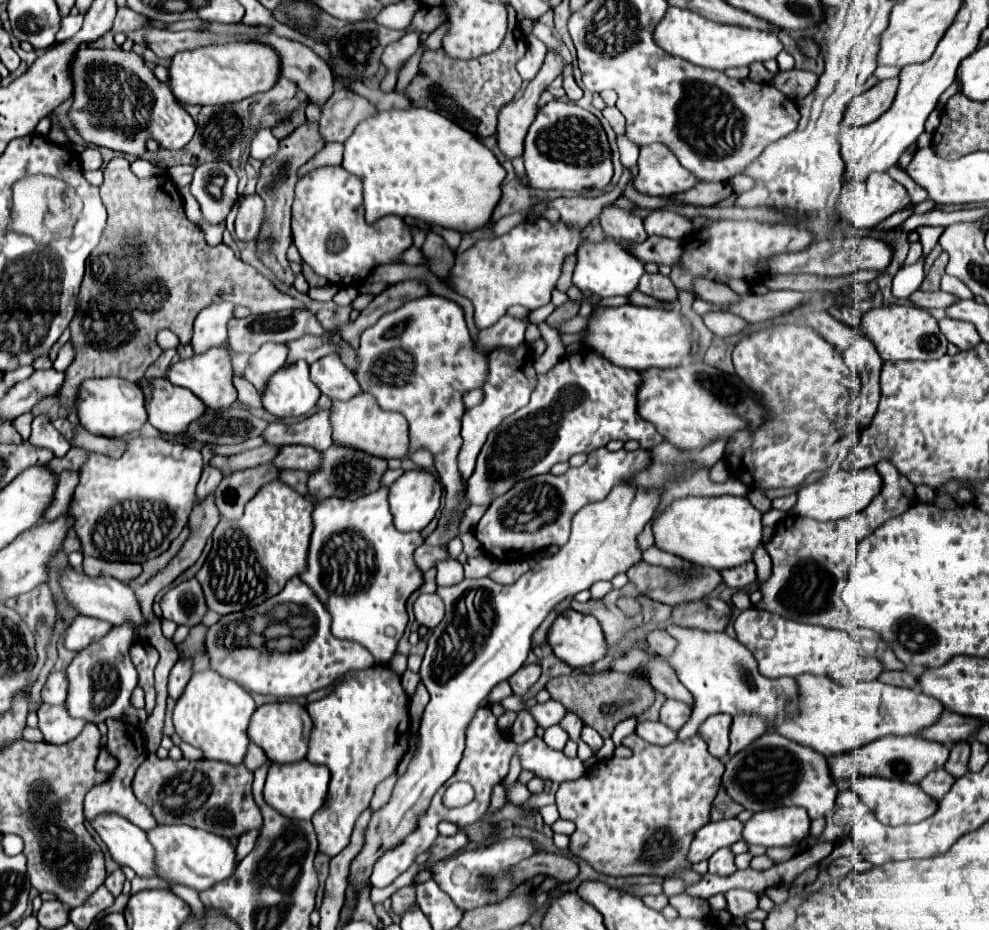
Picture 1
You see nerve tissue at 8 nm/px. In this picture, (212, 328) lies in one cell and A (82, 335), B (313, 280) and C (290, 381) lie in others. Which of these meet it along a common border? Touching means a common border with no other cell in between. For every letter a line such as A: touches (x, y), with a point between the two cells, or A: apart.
A: touches (203, 309)
B: apart
C: apart

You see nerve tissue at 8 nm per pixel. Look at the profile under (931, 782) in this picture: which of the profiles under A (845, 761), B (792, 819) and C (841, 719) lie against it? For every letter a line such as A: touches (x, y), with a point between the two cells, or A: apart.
A: touches (930, 771)
B: apart
C: apart

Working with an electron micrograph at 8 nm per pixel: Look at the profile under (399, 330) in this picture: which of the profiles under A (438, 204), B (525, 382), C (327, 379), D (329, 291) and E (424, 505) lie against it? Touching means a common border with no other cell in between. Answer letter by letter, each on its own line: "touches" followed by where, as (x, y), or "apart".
A: apart
B: touches (460, 448)
C: touches (358, 382)
D: apart
E: touches (439, 482)

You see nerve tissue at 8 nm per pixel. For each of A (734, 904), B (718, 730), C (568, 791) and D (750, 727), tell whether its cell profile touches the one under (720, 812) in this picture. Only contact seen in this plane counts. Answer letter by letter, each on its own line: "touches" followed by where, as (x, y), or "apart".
A: apart
B: apart
C: touches (712, 802)
D: apart

